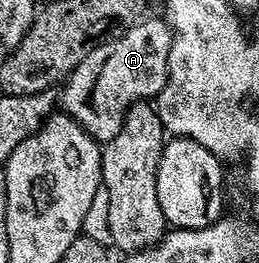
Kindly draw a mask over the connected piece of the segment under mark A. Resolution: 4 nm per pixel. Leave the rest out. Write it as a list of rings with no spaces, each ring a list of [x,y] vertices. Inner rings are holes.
[[[145,18],[120,36],[97,46],[61,85],[63,93],[58,93],[58,107],[73,117],[100,145],[117,138],[117,130],[121,130],[127,111],[137,103],[158,97],[167,81],[171,27],[166,19],[151,19]]]

